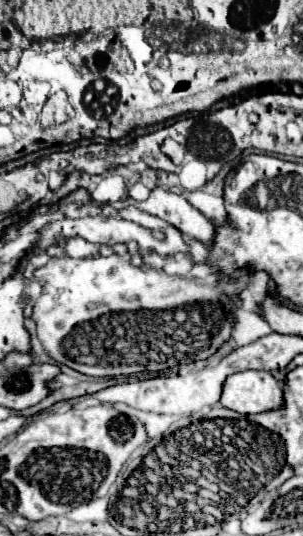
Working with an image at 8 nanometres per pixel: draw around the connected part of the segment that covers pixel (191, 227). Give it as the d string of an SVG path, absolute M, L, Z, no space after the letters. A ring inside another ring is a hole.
M153 188L149 198L143 202L135 202L135 206L139 210L145 210L149 214L163 218L165 222L205 242L207 246L211 244L211 238L215 236L213 224L197 208L193 208L181 194L175 194L163 188Z

